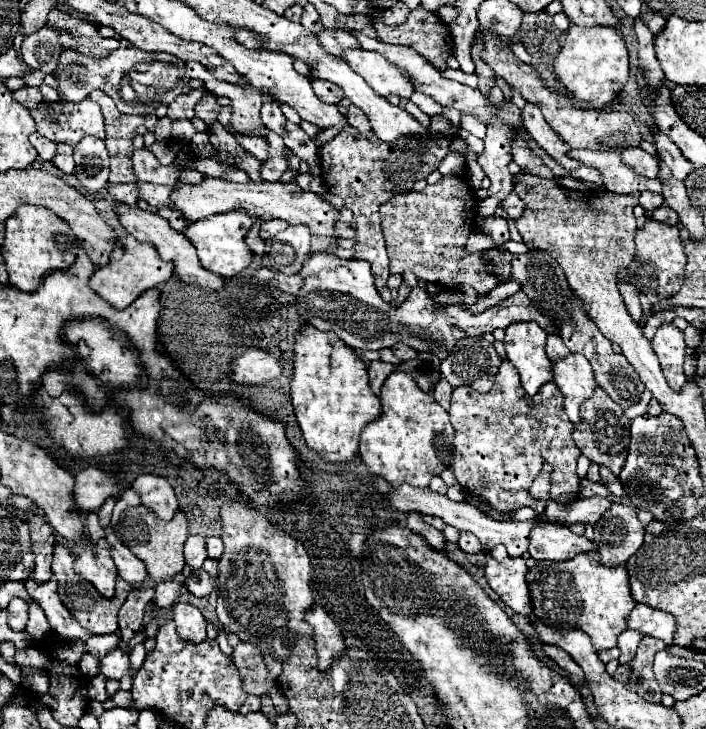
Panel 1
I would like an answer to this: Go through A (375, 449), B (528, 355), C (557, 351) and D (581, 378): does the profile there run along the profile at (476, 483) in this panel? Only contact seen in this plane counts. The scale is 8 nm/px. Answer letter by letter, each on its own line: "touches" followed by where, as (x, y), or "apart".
A: touches (452, 437)
B: touches (521, 382)
C: apart
D: touches (563, 402)

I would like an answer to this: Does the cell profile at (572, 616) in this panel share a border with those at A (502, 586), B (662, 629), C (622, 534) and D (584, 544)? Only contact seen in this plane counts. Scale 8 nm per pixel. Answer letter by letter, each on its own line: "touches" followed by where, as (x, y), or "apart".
A: touches (528, 592)
B: touches (627, 615)
C: touches (606, 565)
D: touches (567, 559)

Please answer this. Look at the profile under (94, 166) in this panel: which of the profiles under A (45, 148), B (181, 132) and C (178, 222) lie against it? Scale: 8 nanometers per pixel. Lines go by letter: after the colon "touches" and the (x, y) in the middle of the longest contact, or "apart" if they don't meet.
A: apart
B: apart
C: apart

